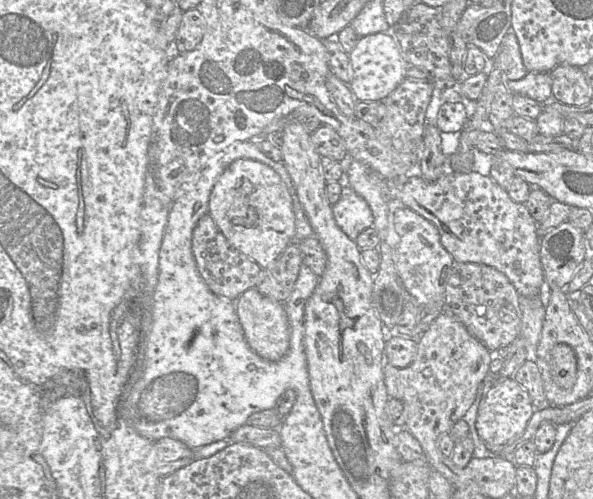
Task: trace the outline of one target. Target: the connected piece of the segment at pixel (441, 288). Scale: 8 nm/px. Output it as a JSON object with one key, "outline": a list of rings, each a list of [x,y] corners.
{"outline":[[[409,208],[394,209],[393,218],[400,236],[394,262],[407,293],[419,305],[441,301],[444,304],[447,280],[456,262],[441,244],[437,227]]]}

